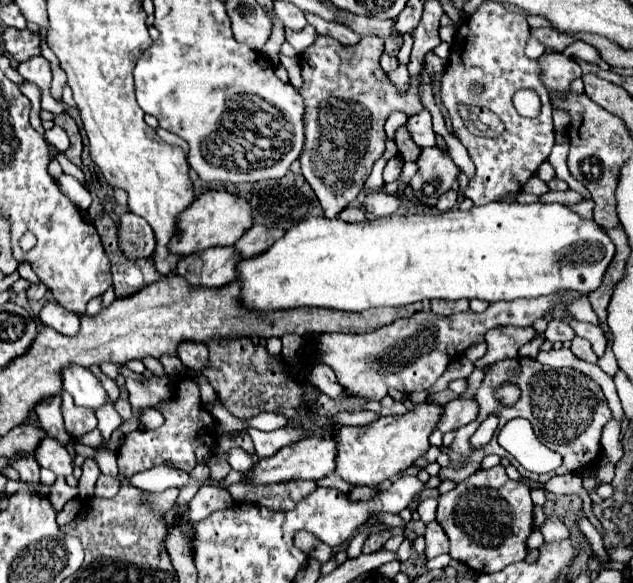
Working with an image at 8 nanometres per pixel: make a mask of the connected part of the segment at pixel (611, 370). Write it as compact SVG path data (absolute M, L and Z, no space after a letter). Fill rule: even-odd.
M603 330L605 332L605 338L607 338L607 348L605 348L605 354L597 360L597 366L607 374L607 376L615 376L617 374L617 362L615 362L615 356L613 356L613 352L611 352L611 348L609 348L609 336L607 336L607 330Z

